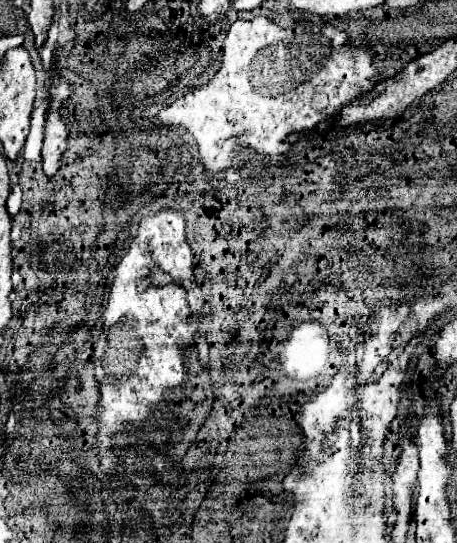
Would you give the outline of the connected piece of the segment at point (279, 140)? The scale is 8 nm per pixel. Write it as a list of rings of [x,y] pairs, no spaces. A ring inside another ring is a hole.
[[[263,16],[237,20],[223,40],[219,72],[215,72],[207,84],[193,88],[193,92],[161,108],[155,118],[169,128],[183,128],[195,138],[203,176],[209,180],[231,168],[241,170],[251,160],[277,156],[277,152],[287,152],[287,148],[281,148],[285,138],[313,130],[319,122],[335,116],[341,106],[373,88],[377,72],[373,68],[371,48],[351,46],[347,42],[347,34],[333,24],[297,24],[297,28],[283,30]]]

